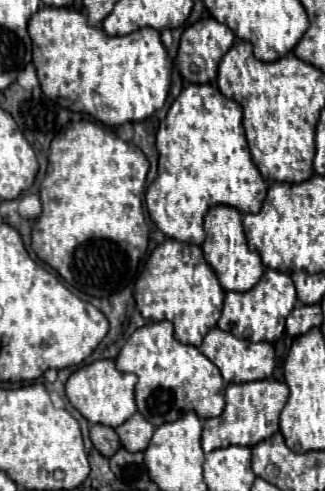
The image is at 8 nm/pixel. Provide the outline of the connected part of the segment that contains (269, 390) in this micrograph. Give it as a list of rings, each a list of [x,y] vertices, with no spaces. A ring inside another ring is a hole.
[[[264,379],[264,381],[242,383],[242,385],[228,385],[224,397],[226,397],[226,407],[222,415],[204,421],[204,429],[202,429],[204,453],[228,445],[242,445],[252,449],[260,441],[270,439],[274,433],[278,433],[278,417],[280,411],[284,409],[284,403],[288,401],[288,387],[284,383],[274,379]]]

